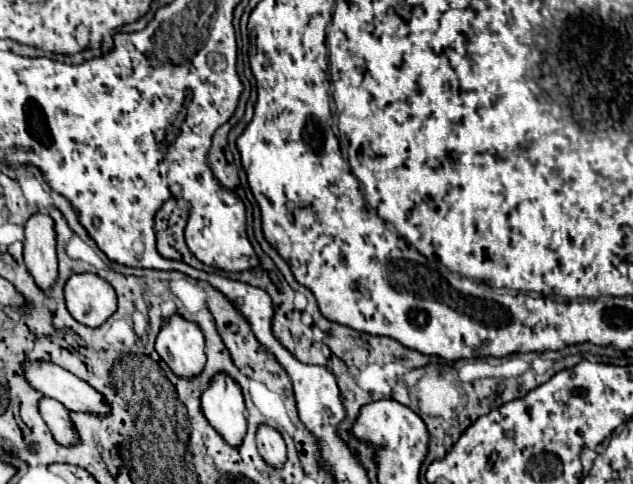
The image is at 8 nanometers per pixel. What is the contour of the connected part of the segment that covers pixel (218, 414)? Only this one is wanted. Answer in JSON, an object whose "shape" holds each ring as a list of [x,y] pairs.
{"shape":[[[227,375],[213,377],[201,397],[201,407],[211,427],[233,447],[241,445],[247,433],[245,403],[241,387]]]}

